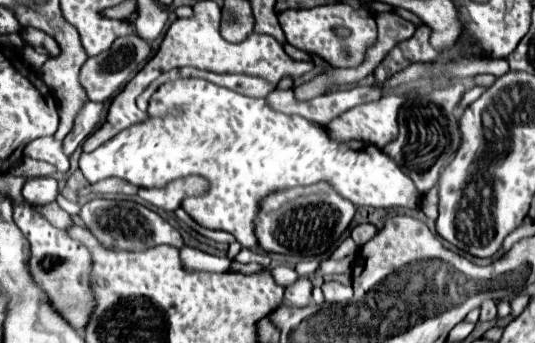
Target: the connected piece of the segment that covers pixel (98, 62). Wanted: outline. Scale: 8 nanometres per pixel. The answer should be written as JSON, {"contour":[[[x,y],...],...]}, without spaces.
{"contour":[[[136,33],[120,37],[118,41],[114,41],[110,51],[104,51],[96,57],[90,57],[82,65],[82,71],[80,71],[80,83],[86,89],[88,99],[90,101],[110,101],[110,99],[114,99],[126,87],[126,83],[150,61],[150,57],[152,57],[150,43],[144,41]]]}

